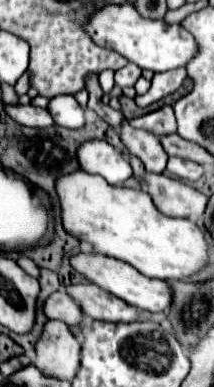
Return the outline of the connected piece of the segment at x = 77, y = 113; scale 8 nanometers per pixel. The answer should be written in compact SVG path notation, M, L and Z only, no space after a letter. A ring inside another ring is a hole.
M59 94L57 98L51 98L47 110L49 110L49 114L53 114L53 120L59 126L81 128L85 124L83 108L77 104L75 96L71 96L71 94Z

